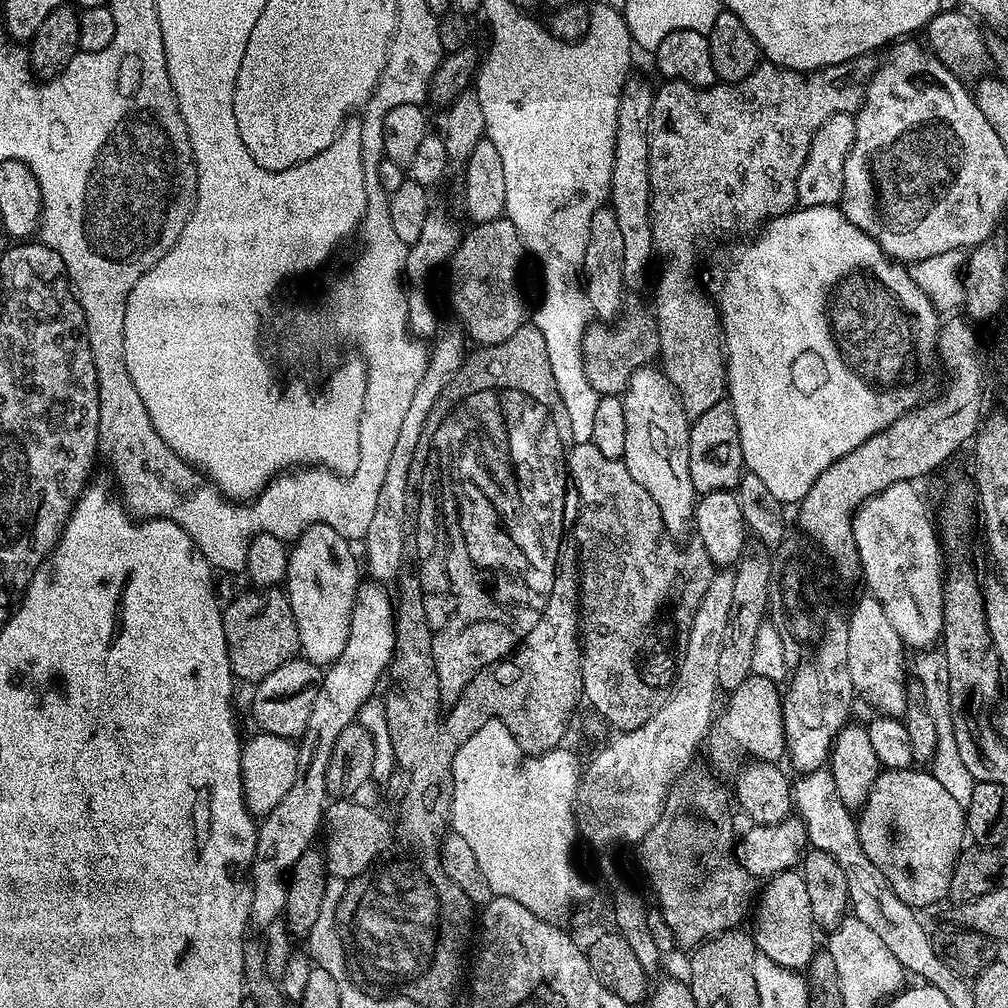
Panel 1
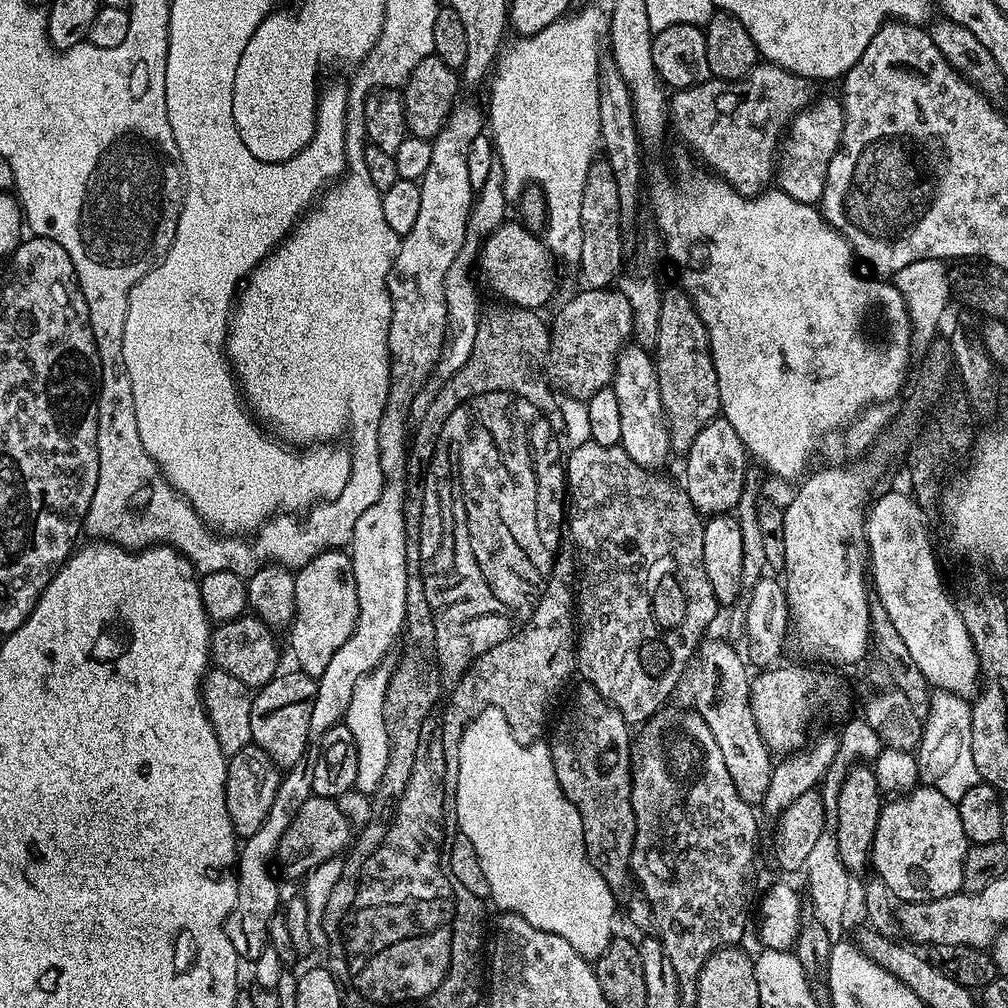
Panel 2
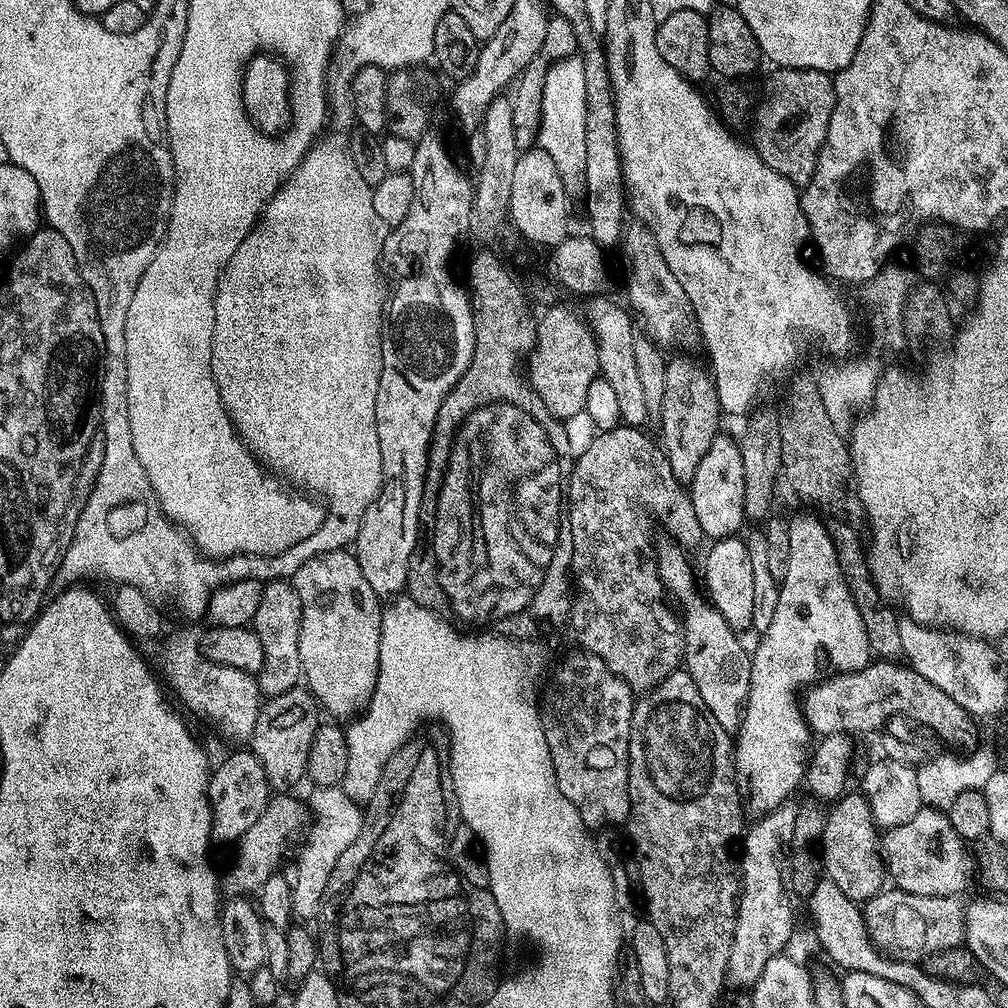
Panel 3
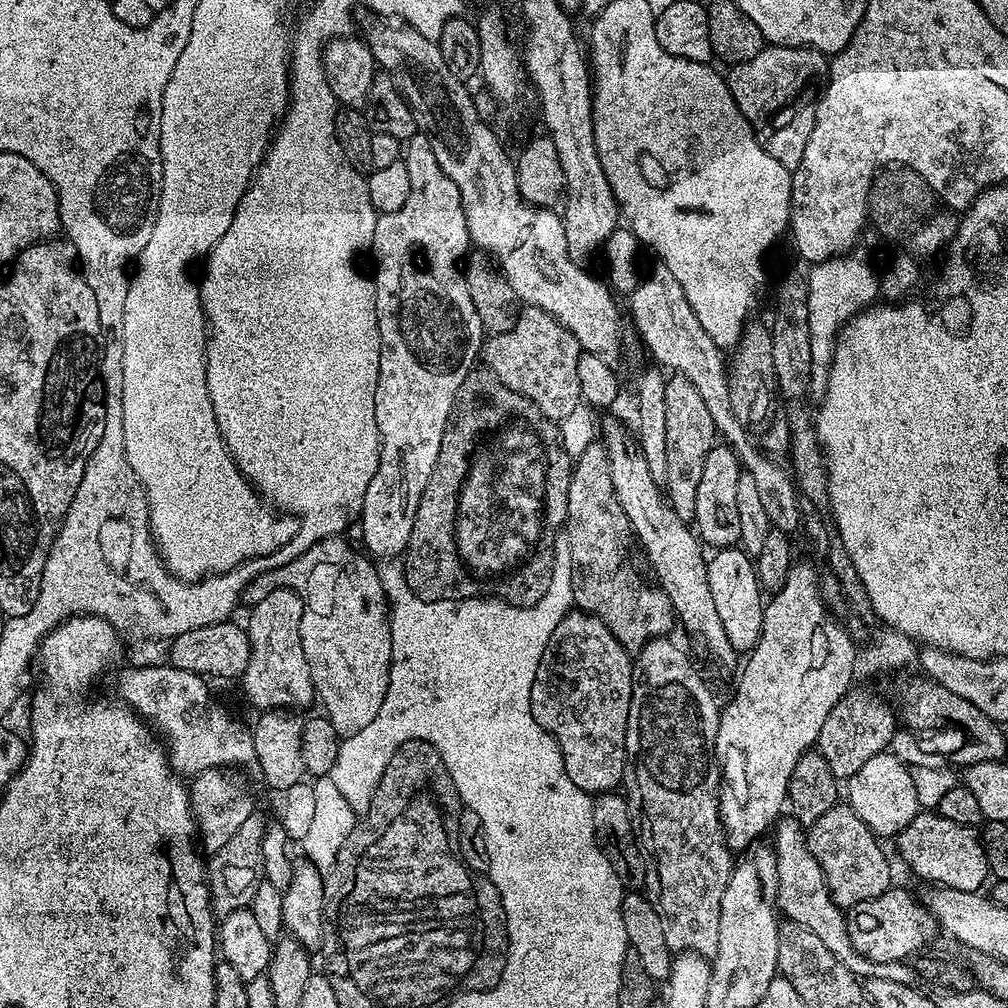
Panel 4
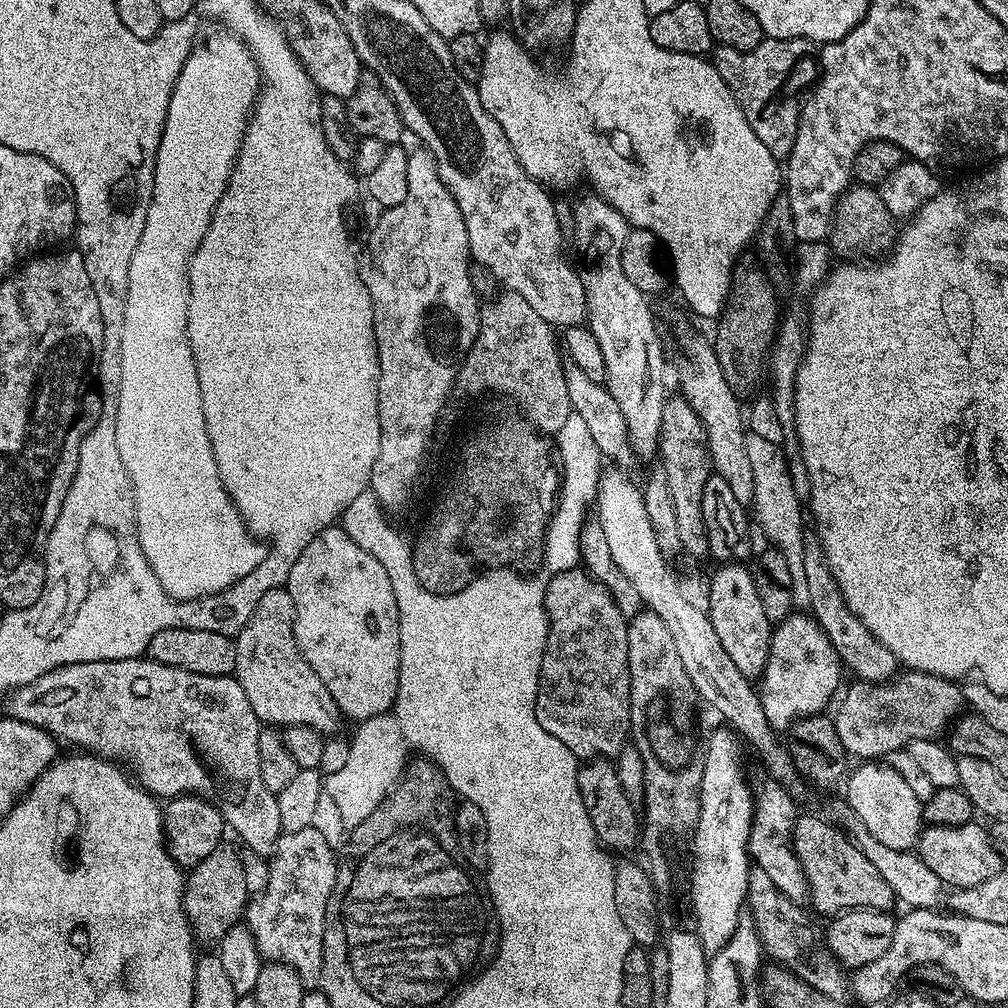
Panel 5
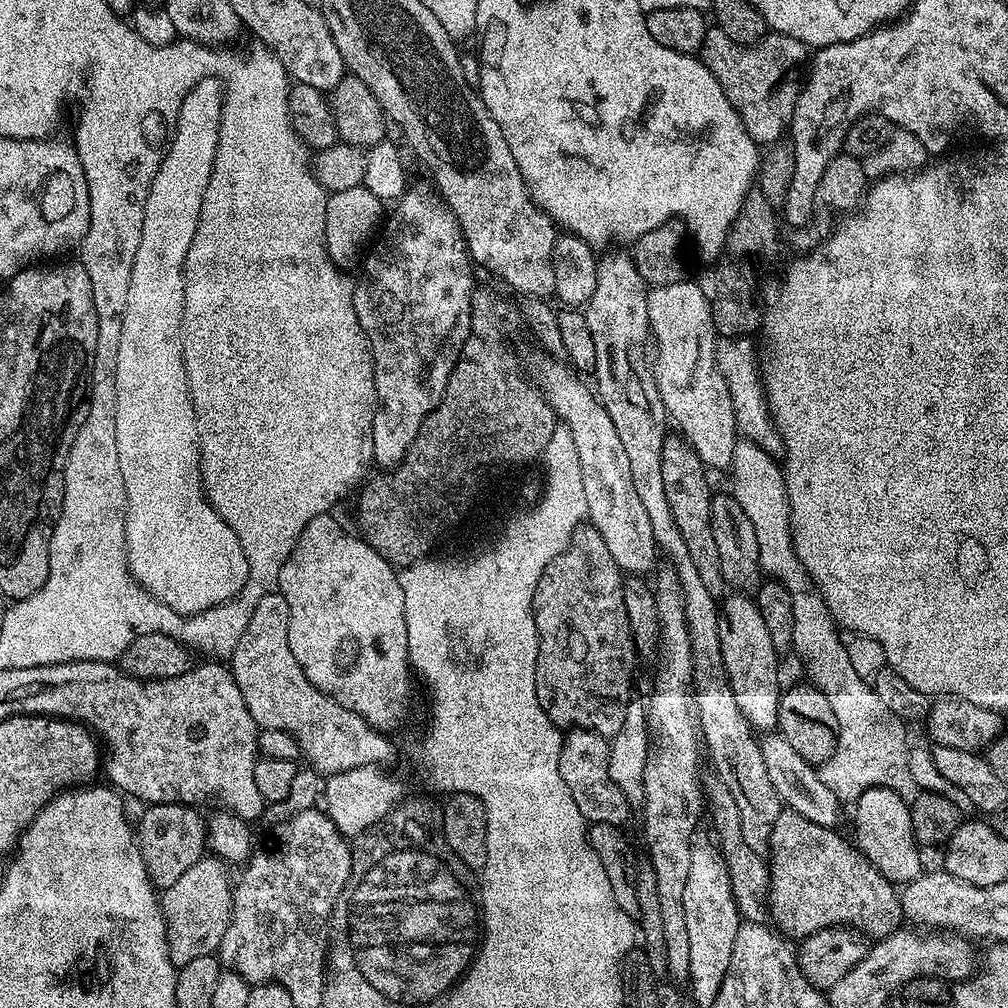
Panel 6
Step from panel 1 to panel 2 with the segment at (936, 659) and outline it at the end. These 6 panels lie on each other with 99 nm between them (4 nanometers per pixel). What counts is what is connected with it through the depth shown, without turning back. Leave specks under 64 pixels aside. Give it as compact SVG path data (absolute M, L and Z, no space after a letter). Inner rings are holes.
M933 691L927 716L922 720L921 740L914 755L920 767L920 780L946 798L958 801L970 786L981 783L972 749L972 704L957 693Z

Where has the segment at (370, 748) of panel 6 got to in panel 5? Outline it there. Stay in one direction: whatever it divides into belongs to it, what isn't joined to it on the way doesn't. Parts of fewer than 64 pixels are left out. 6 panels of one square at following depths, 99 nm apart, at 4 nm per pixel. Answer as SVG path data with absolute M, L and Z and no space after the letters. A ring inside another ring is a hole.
M281 586L262 594L258 606L250 614L244 628L235 637L237 682L246 690L254 714L264 726L310 726L332 734L342 721L340 707L330 698L330 690L322 686L322 678L306 662L298 650L294 630L294 598Z

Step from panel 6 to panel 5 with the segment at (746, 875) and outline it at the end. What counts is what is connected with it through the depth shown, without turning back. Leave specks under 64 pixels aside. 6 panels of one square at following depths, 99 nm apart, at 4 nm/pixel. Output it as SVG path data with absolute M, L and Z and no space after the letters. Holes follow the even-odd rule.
M749 867L746 912L752 918L756 933L760 935L760 943L763 944L765 953L769 957L773 956L776 959L773 961L779 967L787 968L816 993L832 1000L843 1001L850 992L849 977L840 961L828 949L821 929L819 932L812 925L811 918L804 910L801 905L792 904L761 868Z

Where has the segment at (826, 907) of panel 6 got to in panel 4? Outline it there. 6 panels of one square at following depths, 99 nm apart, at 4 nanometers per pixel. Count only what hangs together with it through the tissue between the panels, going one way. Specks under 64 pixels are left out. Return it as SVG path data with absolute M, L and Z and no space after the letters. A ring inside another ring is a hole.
M837 802L830 810L826 810L826 814L822 814L822 818L818 818L818 822L811 824L806 835L810 854L814 854L814 858L818 858L818 866L822 866L822 874L826 874L830 894L840 908L845 910L853 908L858 902L878 898L887 888L893 887L892 868L888 865L887 854L880 849L881 841L876 833L870 830L870 826L866 826L866 822L862 822L862 818L858 818L858 814L854 814L854 810L847 802Z

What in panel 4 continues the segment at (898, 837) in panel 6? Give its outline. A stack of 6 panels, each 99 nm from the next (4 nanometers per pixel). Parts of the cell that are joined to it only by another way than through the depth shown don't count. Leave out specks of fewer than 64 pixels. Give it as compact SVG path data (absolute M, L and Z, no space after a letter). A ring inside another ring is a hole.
M891 751L874 754L874 758L870 758L870 762L865 762L862 770L858 770L858 774L847 777L846 784L846 802L877 837L899 837L900 831L910 826L912 819L921 811L912 768L900 761Z

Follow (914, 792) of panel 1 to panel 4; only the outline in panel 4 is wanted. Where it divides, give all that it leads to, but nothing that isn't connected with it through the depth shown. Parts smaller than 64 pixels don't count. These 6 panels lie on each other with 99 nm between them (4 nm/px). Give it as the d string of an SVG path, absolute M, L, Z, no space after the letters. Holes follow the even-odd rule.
M932 810L921 811L900 831L900 856L933 885L967 892L980 892L984 879L989 879L990 869L984 845L976 828L967 828Z

